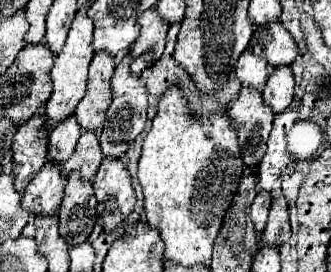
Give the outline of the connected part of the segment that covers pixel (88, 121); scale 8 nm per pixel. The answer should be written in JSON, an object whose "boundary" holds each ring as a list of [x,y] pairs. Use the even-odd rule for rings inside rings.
{"boundary":[[[95,52],[91,68],[87,94],[75,108],[75,116],[83,130],[101,130],[105,122],[105,112],[111,104],[111,76],[115,70],[115,58],[109,52]]]}

